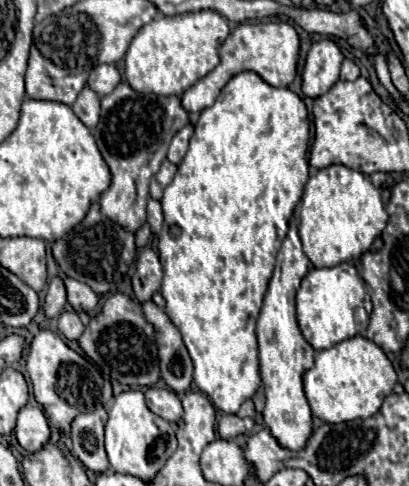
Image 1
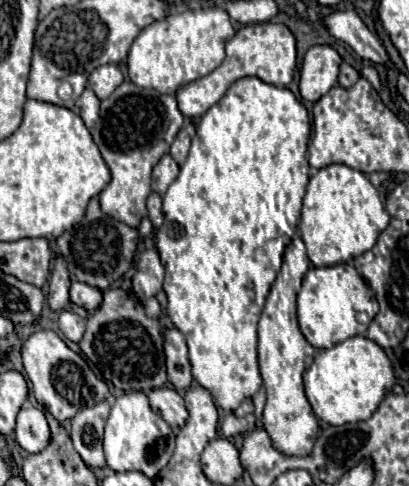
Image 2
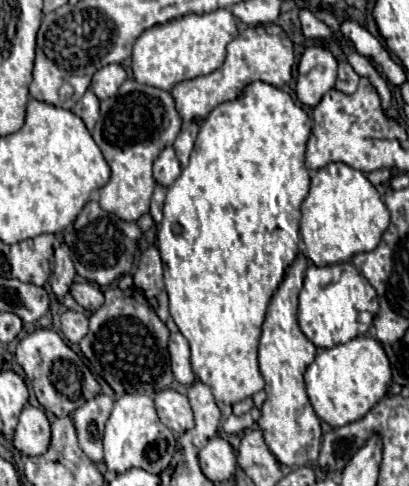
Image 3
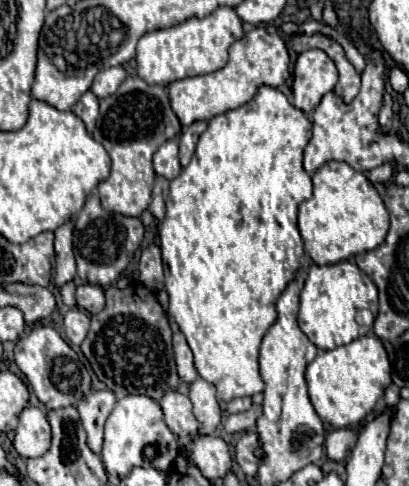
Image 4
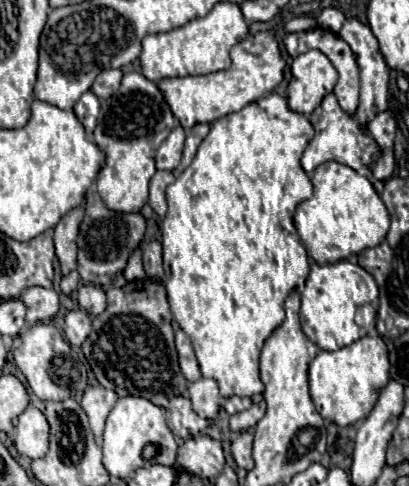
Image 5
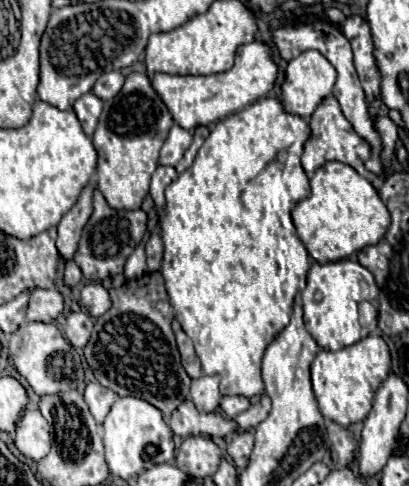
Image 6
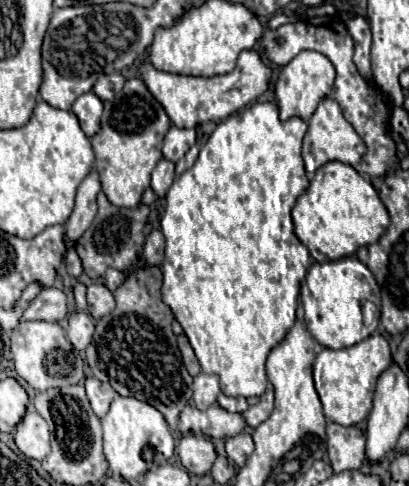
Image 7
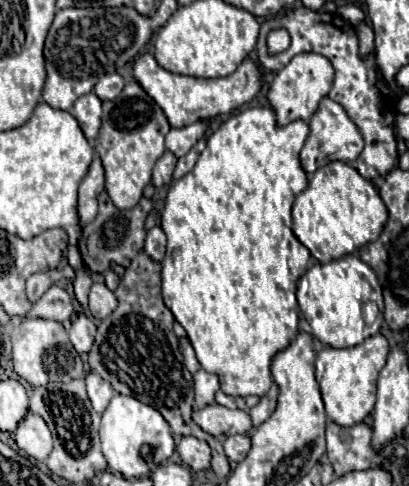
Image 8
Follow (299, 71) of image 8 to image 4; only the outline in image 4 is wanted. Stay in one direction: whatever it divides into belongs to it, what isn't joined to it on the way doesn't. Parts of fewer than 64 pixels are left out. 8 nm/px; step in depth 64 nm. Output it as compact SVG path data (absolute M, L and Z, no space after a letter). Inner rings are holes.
M306 50L298 56L294 68L294 106L310 112L322 96L336 86L334 60L322 50Z

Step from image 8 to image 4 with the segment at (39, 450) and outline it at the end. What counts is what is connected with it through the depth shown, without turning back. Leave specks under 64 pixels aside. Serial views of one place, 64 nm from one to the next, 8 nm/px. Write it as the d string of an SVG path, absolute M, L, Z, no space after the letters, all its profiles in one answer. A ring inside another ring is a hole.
M26 406L22 410L14 436L14 448L24 458L42 456L50 448L50 424L46 412L34 406Z

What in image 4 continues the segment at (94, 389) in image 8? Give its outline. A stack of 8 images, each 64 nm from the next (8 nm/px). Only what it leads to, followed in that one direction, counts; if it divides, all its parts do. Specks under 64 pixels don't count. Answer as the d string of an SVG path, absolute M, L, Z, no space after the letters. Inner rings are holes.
M94 390L88 396L84 396L84 400L80 400L80 404L76 406L82 426L86 430L88 436L88 448L94 454L102 452L102 432L104 432L104 422L108 418L108 414L112 412L116 404L116 398L110 390Z

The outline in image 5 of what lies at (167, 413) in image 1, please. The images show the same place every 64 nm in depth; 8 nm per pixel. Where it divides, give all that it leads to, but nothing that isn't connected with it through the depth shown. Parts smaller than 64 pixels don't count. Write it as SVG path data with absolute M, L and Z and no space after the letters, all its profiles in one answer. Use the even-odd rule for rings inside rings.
M184 396L170 398L168 406L164 408L164 414L166 414L168 428L174 432L174 436L178 436L182 440L198 436L210 426L208 420L202 420L200 416L196 416L192 412L190 398L184 398Z

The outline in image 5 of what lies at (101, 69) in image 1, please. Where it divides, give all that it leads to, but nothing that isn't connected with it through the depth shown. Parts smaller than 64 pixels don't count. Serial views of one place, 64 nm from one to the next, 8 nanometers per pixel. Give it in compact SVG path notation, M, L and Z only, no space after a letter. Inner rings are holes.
M114 68L102 70L92 84L92 92L98 98L108 98L120 88L120 82L122 82L122 70L114 70Z

